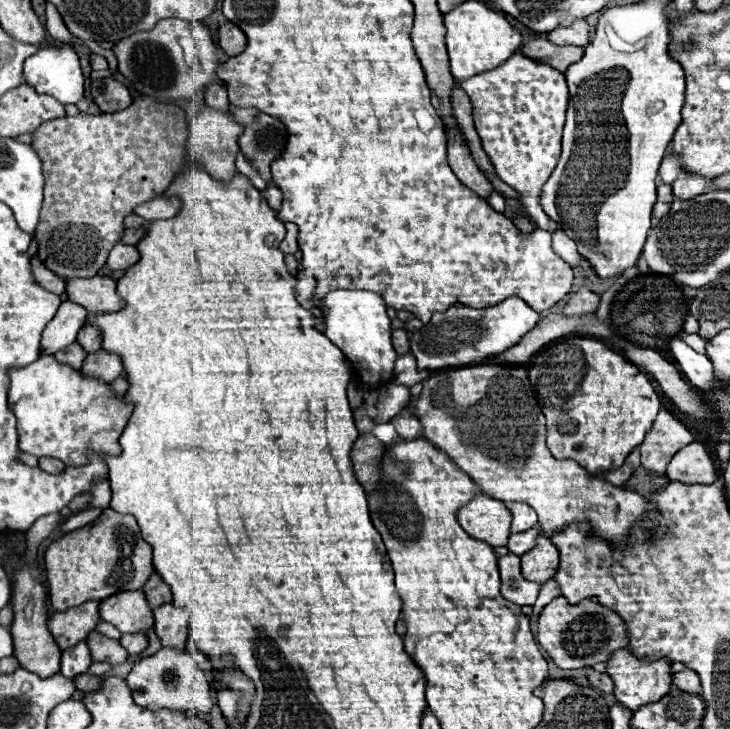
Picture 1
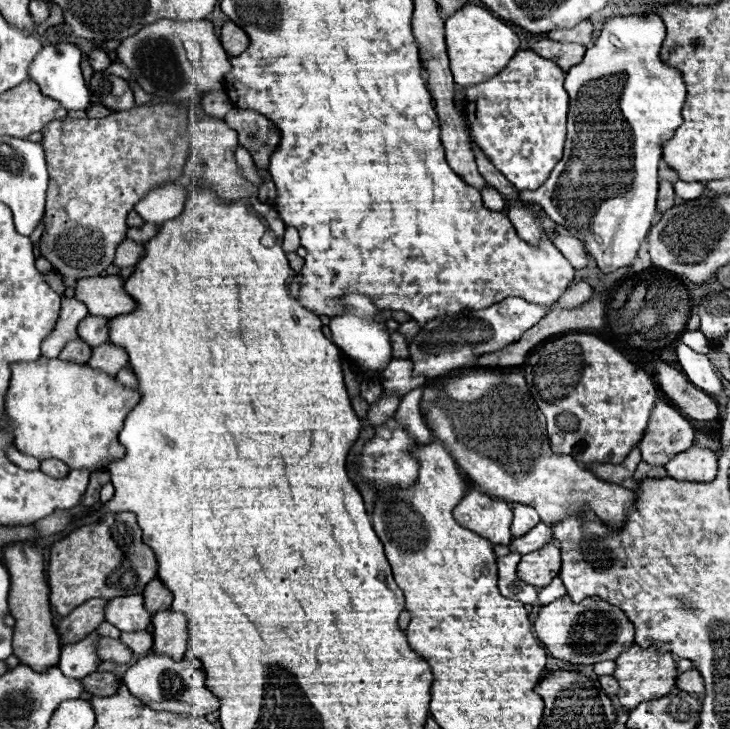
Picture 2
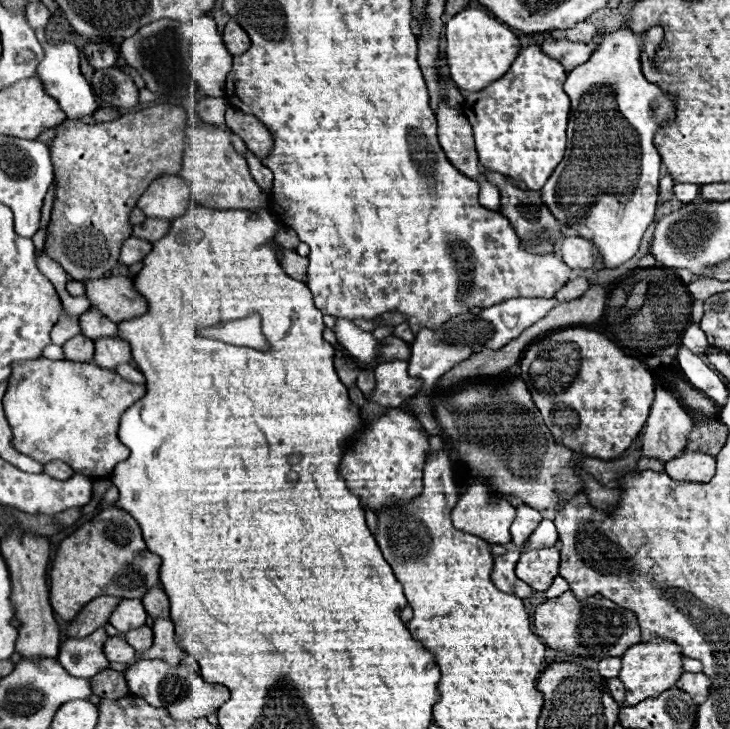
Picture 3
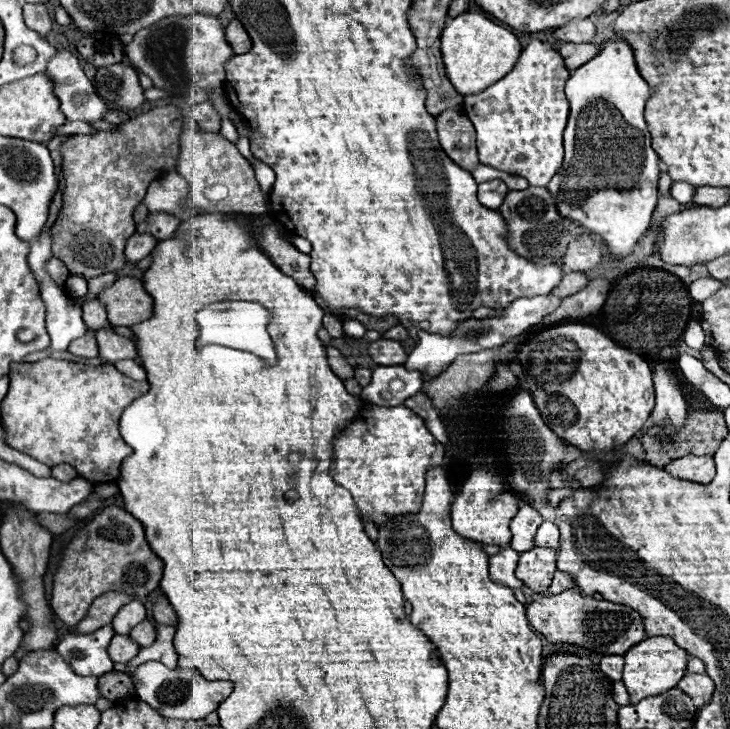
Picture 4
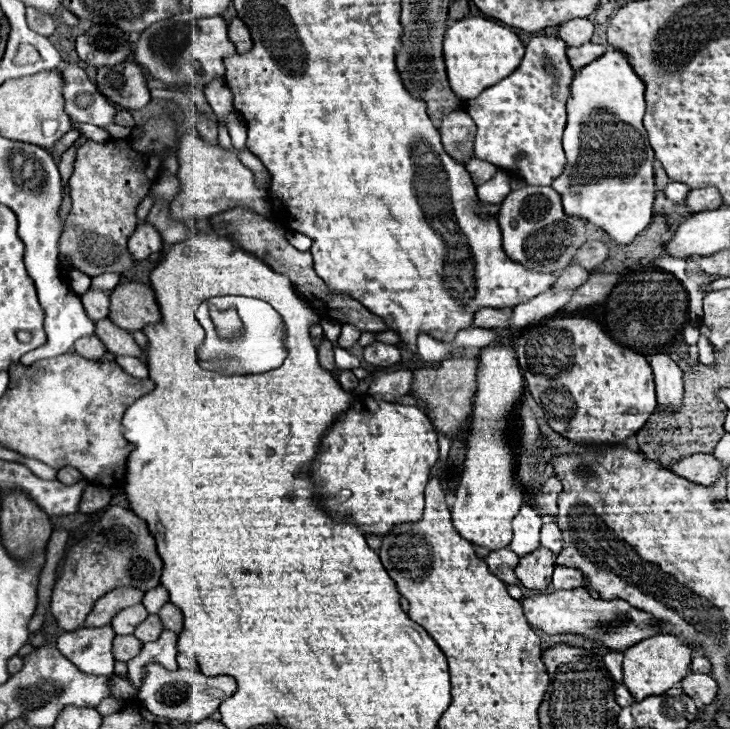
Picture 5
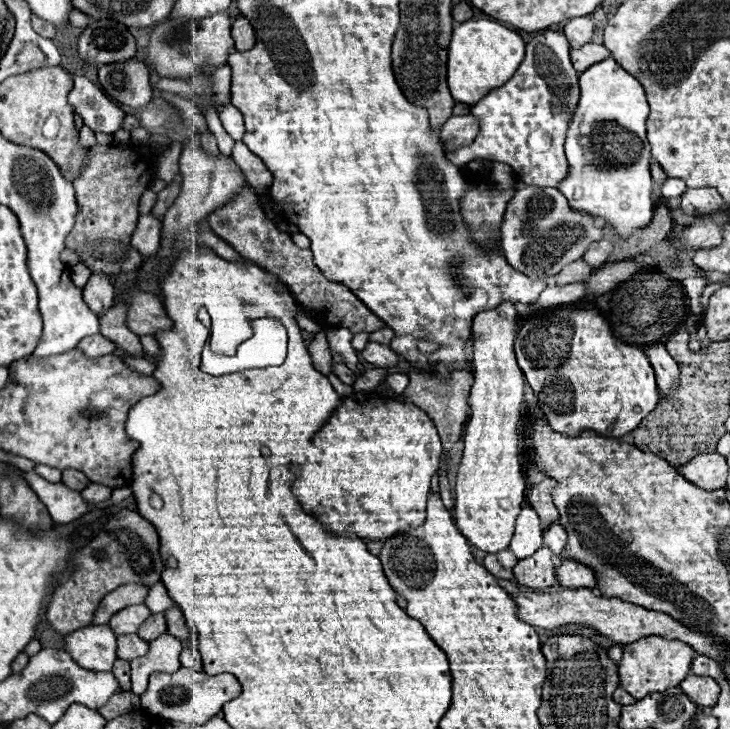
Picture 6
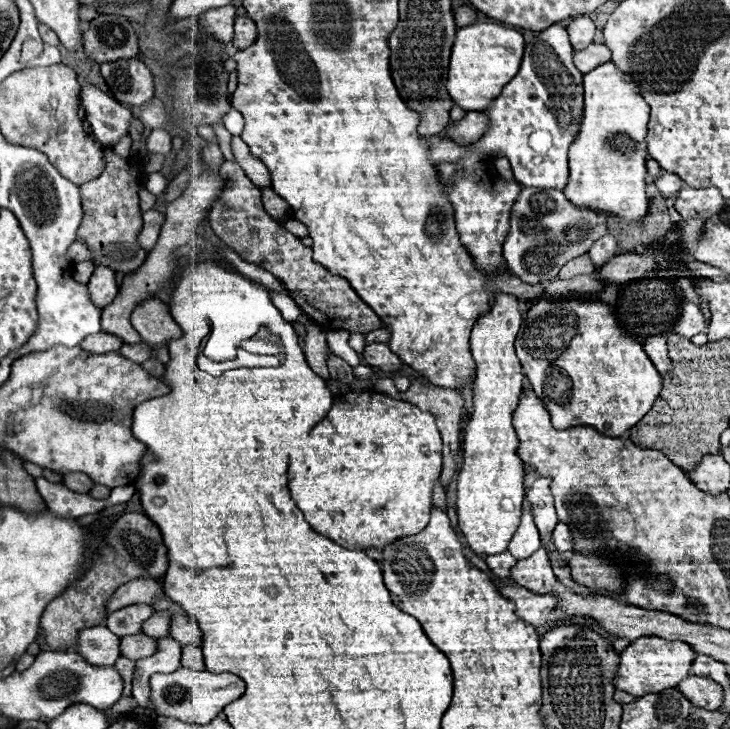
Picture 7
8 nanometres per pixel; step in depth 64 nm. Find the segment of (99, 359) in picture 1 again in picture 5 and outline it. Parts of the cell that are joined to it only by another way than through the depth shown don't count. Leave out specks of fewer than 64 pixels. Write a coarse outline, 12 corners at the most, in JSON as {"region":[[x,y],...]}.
{"region":[[110,318],[98,322],[94,334],[108,354],[142,356],[142,348]]}

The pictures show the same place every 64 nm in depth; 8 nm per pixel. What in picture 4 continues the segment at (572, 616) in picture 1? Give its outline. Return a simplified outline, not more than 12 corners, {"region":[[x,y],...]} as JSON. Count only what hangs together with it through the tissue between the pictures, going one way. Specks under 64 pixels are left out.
{"region":[[572,588],[526,606],[536,632],[604,656],[646,638],[638,612]]}

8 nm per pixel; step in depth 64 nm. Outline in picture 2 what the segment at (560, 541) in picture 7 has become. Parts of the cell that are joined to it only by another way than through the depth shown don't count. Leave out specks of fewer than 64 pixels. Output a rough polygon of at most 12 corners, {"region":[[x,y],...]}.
{"region":[[536,524],[520,538],[512,538],[512,548],[520,554],[552,542],[552,528]]}

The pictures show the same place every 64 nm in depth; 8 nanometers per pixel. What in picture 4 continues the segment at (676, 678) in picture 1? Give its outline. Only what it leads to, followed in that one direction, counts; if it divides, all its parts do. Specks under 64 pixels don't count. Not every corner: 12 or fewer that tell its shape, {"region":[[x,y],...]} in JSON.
{"region":[[686,674],[678,688],[702,696],[706,702],[714,692],[708,674]]}

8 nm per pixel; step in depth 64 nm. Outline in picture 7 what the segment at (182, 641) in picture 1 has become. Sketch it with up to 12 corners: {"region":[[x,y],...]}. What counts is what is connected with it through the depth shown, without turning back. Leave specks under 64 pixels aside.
{"region":[[158,640],[156,654],[136,662],[132,696],[148,706],[148,680],[176,672],[182,646]]}

